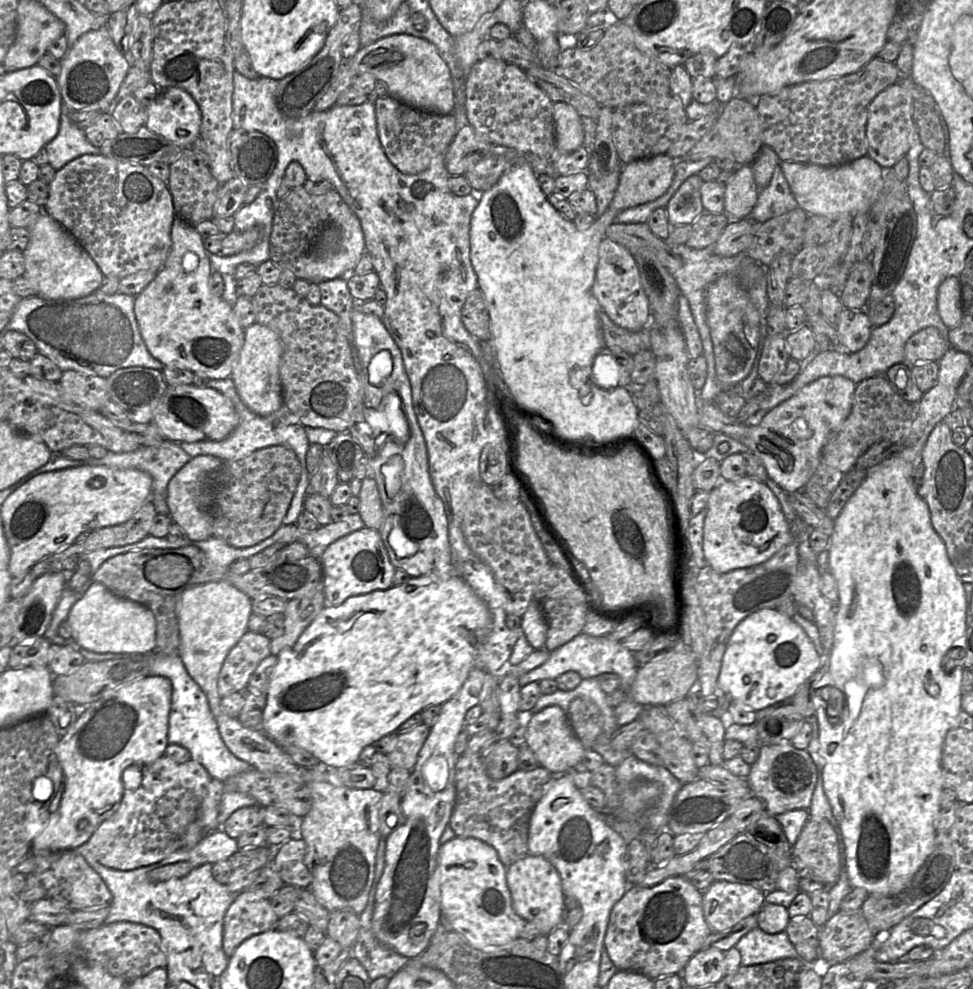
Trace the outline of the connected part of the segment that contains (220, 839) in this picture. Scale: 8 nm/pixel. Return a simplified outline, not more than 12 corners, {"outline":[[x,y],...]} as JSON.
{"outline":[[221,828],[190,850],[178,850],[151,870],[187,861],[194,867],[227,860],[239,850]]}

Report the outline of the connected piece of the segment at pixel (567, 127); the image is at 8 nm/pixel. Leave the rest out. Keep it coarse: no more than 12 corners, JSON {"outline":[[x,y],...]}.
{"outline":[[553,105],[556,153],[583,146],[582,117]]}

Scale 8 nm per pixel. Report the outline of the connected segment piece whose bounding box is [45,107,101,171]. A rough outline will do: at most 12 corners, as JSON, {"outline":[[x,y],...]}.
{"outline":[[62,107],[58,134],[45,146],[56,171],[82,155],[101,154]]}

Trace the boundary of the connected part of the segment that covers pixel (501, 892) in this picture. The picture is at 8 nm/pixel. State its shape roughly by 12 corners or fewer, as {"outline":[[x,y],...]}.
{"outline":[[475,838],[441,845],[441,911],[475,949],[516,940],[497,851]]}

